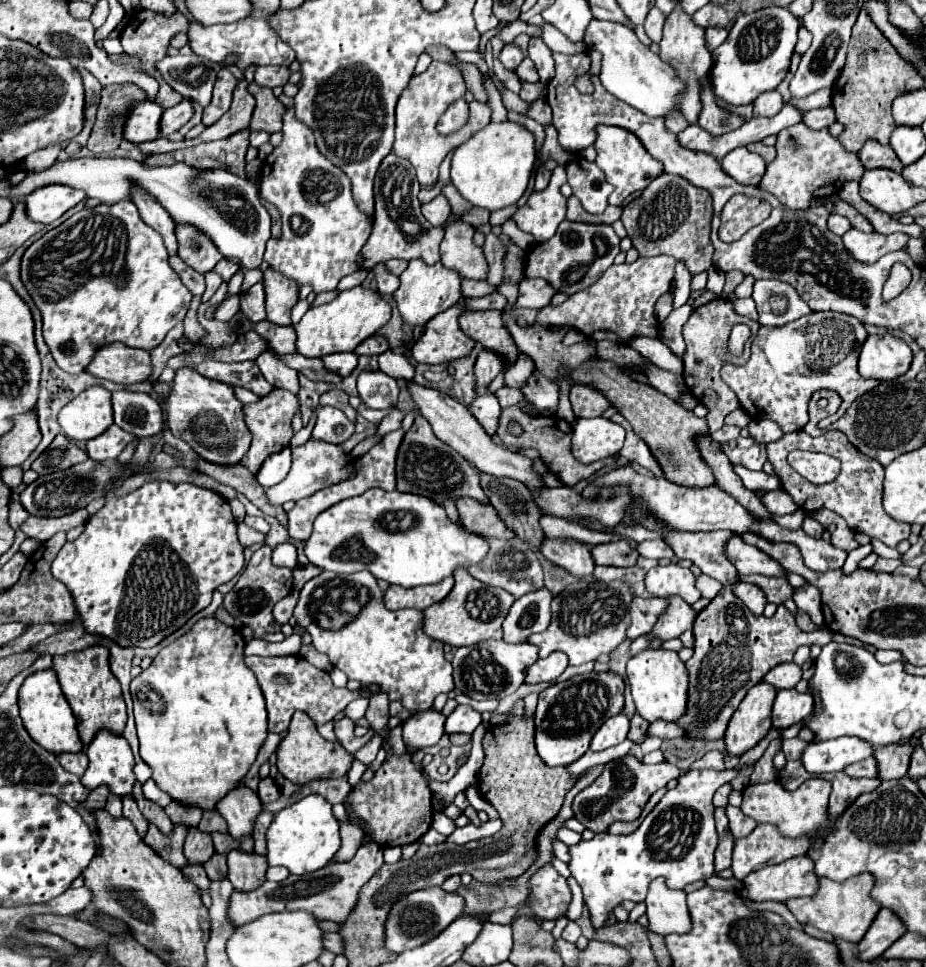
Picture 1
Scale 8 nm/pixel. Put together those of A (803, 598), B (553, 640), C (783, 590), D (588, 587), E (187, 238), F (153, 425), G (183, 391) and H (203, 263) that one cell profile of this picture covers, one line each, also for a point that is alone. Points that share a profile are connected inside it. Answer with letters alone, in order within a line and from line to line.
A
B D
C
E H
F
G

